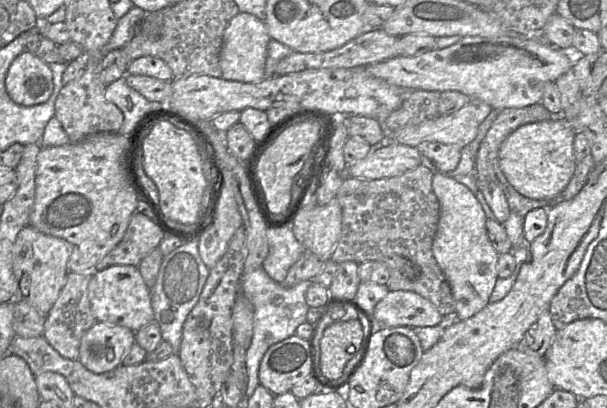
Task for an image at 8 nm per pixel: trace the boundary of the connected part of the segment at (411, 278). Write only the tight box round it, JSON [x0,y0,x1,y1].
[331,164,455,316]

